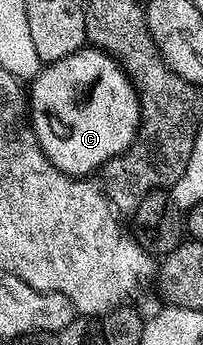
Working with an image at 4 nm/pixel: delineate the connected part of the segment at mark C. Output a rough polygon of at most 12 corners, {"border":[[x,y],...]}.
{"border":[[108,51],[44,65],[29,121],[47,159],[91,176],[122,159],[139,93]]}

